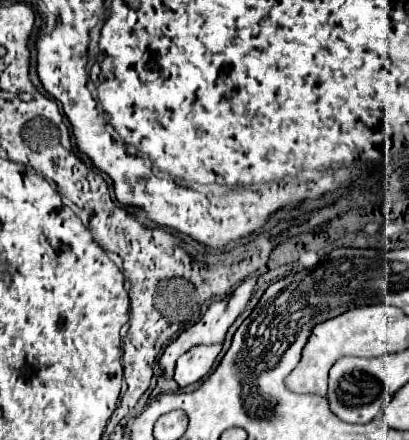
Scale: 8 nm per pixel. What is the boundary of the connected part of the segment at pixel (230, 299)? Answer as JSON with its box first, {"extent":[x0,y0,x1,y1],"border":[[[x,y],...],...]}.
{"extent":[161,276,257,378],"border":[[[249,276],[245,282],[241,282],[229,296],[225,296],[223,300],[215,300],[213,304],[209,304],[209,308],[207,308],[207,312],[201,316],[201,320],[197,320],[193,326],[189,326],[189,328],[185,328],[169,346],[167,346],[167,350],[165,350],[165,354],[163,354],[163,358],[161,358],[161,370],[163,370],[163,374],[167,376],[167,378],[171,378],[173,376],[173,368],[175,368],[175,360],[183,354],[183,352],[187,352],[189,348],[193,348],[193,346],[197,346],[197,344],[215,344],[215,342],[223,342],[223,338],[225,338],[225,332],[227,332],[227,328],[237,320],[237,316],[243,312],[243,308],[247,306],[247,302],[249,302],[249,298],[251,298],[251,294],[253,294],[253,288],[255,288],[255,282],[257,282],[257,276]]]}

